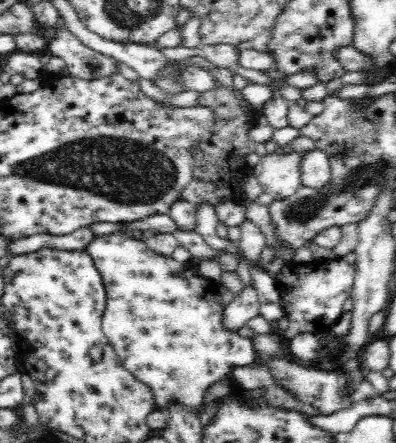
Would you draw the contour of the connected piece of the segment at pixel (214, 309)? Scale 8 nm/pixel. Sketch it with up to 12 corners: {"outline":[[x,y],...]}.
{"outline":[[144,240],[84,248],[102,332],[155,406],[197,414],[255,360],[218,282]]}

